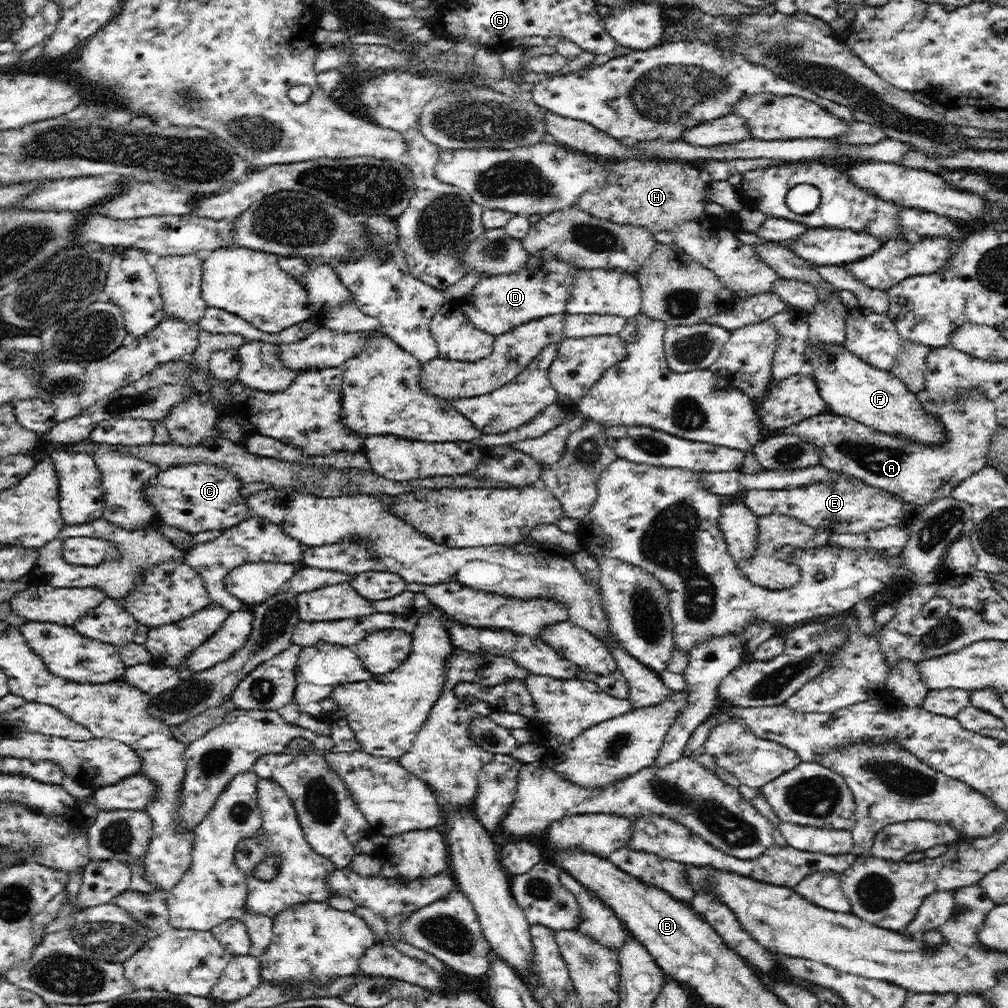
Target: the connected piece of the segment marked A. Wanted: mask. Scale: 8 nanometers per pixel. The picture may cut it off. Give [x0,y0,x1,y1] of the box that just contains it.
[777,395,1000,505]

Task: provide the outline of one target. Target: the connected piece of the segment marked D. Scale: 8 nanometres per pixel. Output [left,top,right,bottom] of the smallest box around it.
[456,253,576,340]

